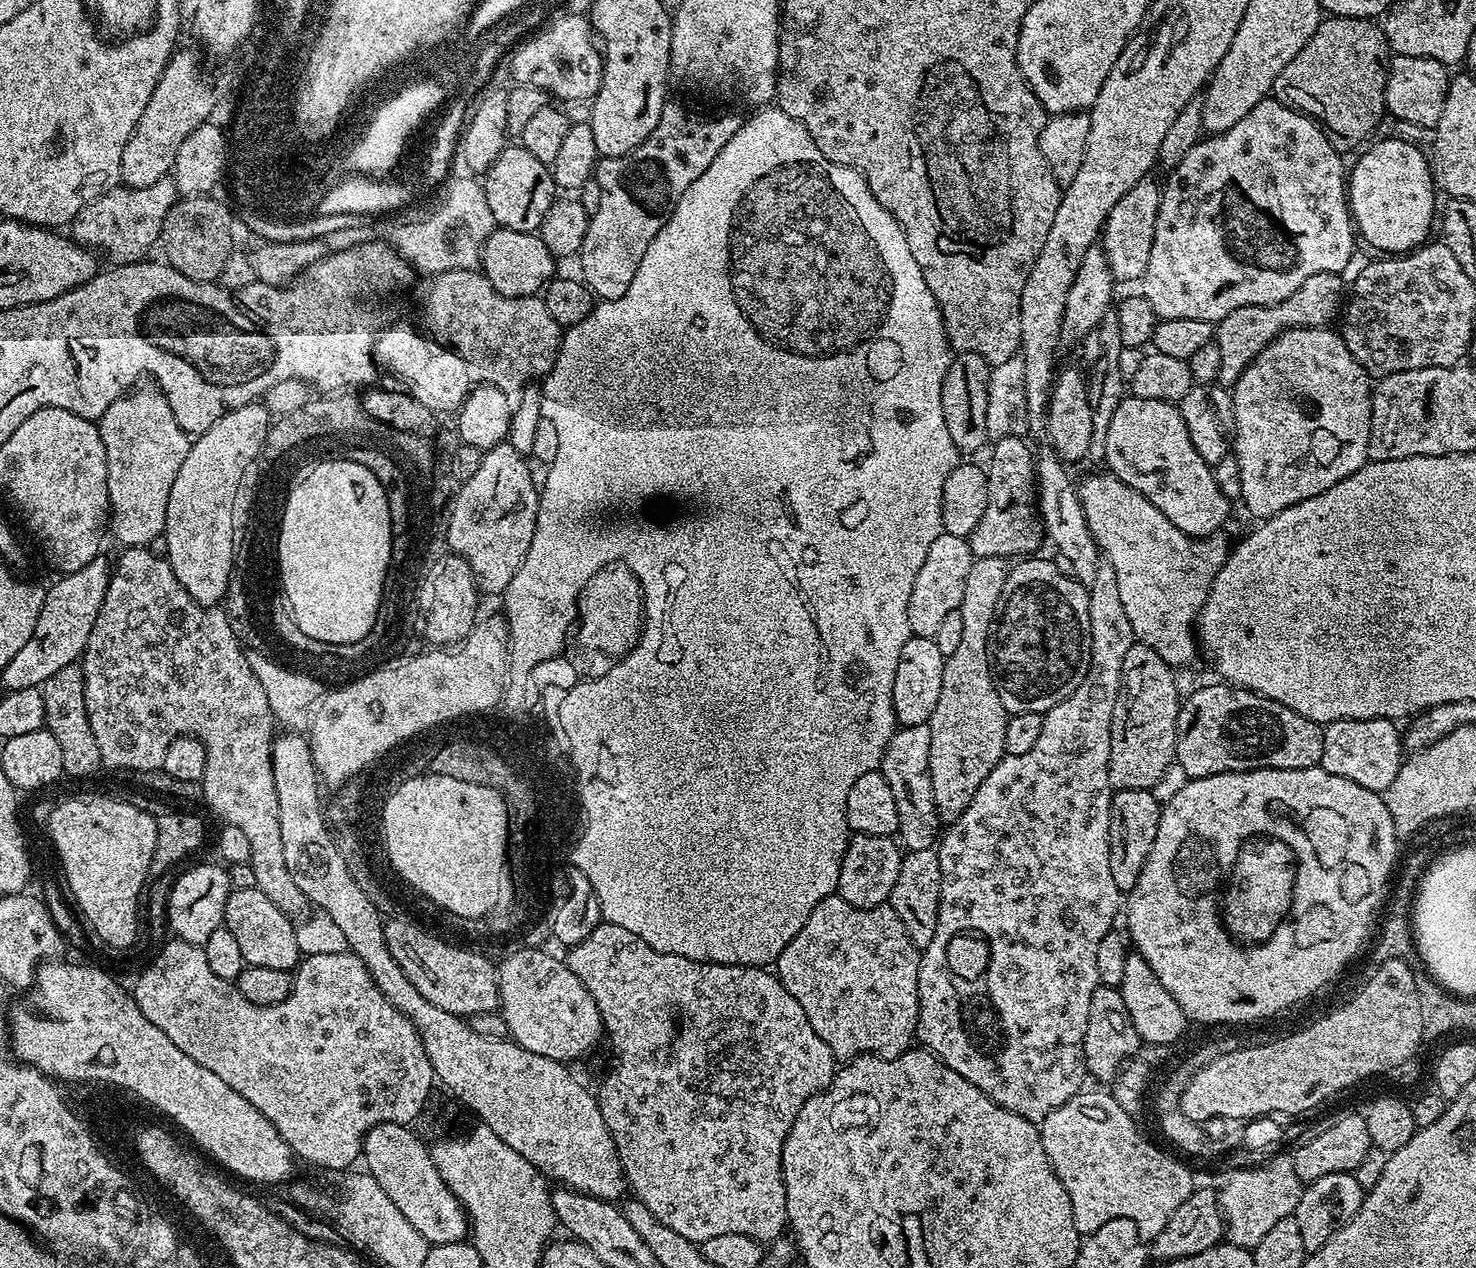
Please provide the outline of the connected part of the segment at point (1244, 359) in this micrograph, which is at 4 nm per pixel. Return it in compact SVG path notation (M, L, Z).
M1323 272L1322 274L1314 274L1313 277L1306 278L1298 286L1298 290L1294 294L1290 294L1290 298L1284 299L1279 304L1268 304L1264 306L1240 306L1226 314L1226 318L1217 321L1214 328L1214 343L1219 348L1222 366L1219 367L1219 378L1216 381L1221 388L1231 389L1236 384L1238 378L1242 374L1242 370L1248 368L1252 361L1262 349L1269 344L1276 336L1288 328L1316 328L1327 327L1331 325L1332 320L1339 317L1344 305L1344 297L1346 294L1346 285L1337 272Z

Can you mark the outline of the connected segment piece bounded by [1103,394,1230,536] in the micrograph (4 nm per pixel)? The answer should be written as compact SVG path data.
M1125 395L1118 410L1114 410L1114 418L1110 418L1110 430L1106 430L1103 463L1108 464L1111 475L1158 506L1187 536L1219 533L1228 520L1230 501L1218 490L1212 465L1194 450L1186 422L1182 422L1182 414L1173 401Z

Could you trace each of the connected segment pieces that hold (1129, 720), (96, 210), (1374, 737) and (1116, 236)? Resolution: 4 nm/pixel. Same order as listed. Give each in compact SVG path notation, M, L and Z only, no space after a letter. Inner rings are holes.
M1134 642L1130 646L1130 650L1126 650L1126 659L1122 661L1122 682L1118 690L1118 698L1114 702L1114 718L1110 722L1110 762L1108 763L1108 777L1112 783L1113 789L1122 788L1146 788L1151 790L1159 780L1164 779L1170 767L1173 766L1176 759L1176 723L1178 722L1178 714L1180 713L1180 705L1182 703L1182 692L1176 689L1176 676L1173 665L1167 664L1162 658L1158 658L1158 654L1154 654L1154 650L1150 650L1150 646Z
M171 175L163 176L154 182L154 186L145 188L109 188L94 202L78 210L70 225L71 239L101 257L108 256L109 265L136 264L149 255L152 247L157 247L163 222L177 201L176 183Z
M1378 718L1339 720L1327 725L1324 728L1324 737L1322 738L1322 758L1320 759L1319 767L1325 768L1330 774L1338 774L1338 778L1358 782L1358 786L1362 786L1366 790L1383 794L1390 786L1390 782L1394 782L1402 763L1402 757L1406 752L1402 743L1401 729L1396 728L1399 727L1393 721L1379 720Z
M1152 178L1136 183L1110 210L1104 223L1102 247L1113 277L1120 280L1139 281L1150 262L1150 246L1154 246L1154 226L1158 218L1158 206L1162 188Z

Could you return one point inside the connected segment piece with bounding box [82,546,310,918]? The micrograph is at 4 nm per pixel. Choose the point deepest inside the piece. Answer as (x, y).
(158, 664)

